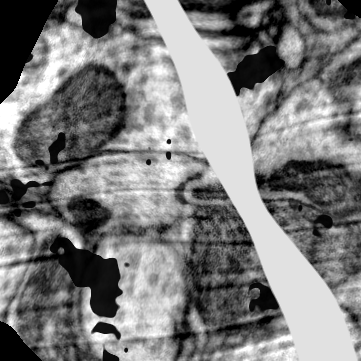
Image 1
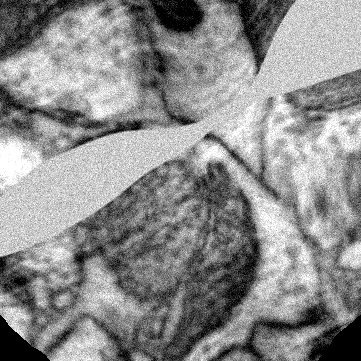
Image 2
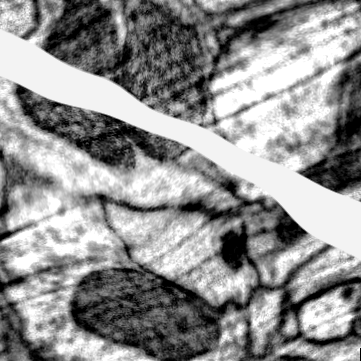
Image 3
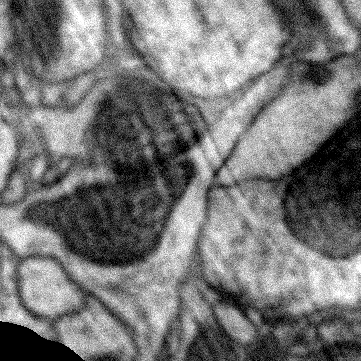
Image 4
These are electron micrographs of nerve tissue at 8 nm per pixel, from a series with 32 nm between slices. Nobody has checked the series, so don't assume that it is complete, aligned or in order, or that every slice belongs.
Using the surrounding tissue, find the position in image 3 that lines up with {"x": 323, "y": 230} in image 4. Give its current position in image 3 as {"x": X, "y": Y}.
{"x": 100, "y": 300}

